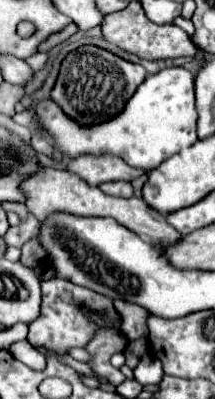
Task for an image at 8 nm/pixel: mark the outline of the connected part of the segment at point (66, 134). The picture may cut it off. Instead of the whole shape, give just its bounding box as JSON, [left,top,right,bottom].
[35,67,197,169]

